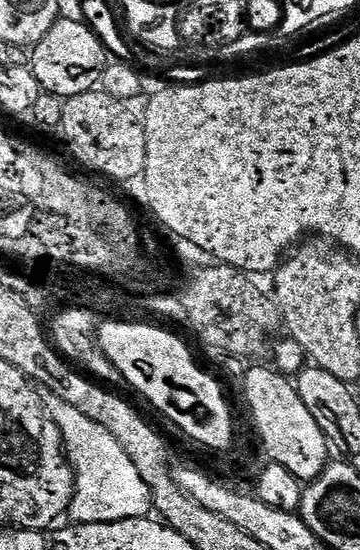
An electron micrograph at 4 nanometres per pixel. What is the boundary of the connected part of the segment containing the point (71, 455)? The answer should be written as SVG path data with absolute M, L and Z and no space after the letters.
M47 395L44 403L47 414L60 430L66 459L74 470L74 497L70 500L69 519L76 524L107 524L149 517L152 512L150 490L120 446L120 442L116 442L116 438L112 438L112 434L108 434L104 426L92 422L92 418L80 414L76 406L68 406L68 402L64 402L60 397Z

